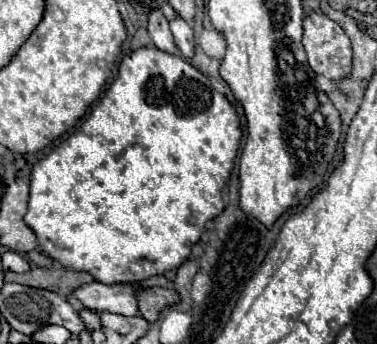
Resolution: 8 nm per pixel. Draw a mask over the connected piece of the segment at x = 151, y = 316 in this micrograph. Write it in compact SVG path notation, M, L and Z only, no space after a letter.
M151 287L149 291L141 291L137 297L139 297L139 311L149 323L159 319L163 307L179 303L179 295L175 293L175 289L167 287Z

